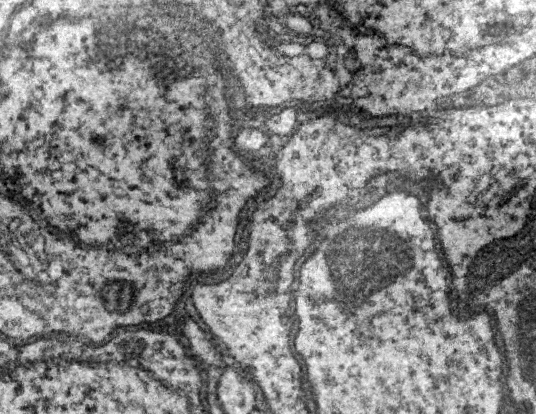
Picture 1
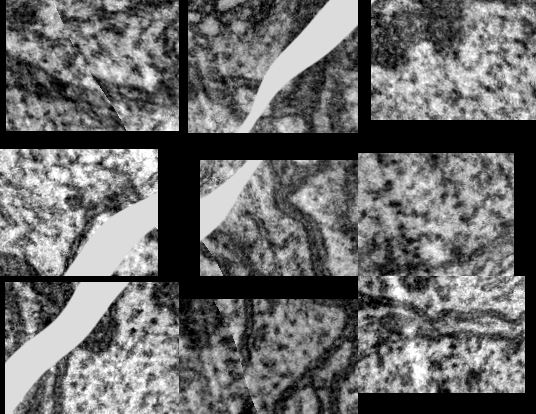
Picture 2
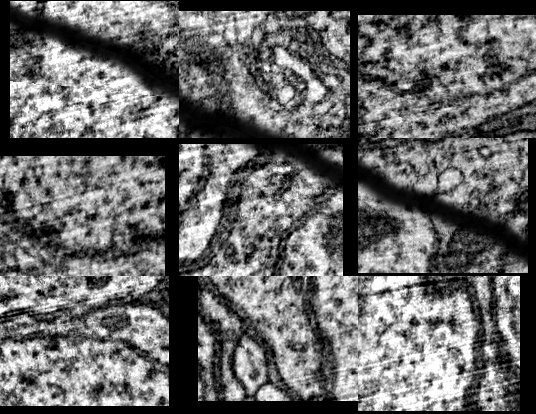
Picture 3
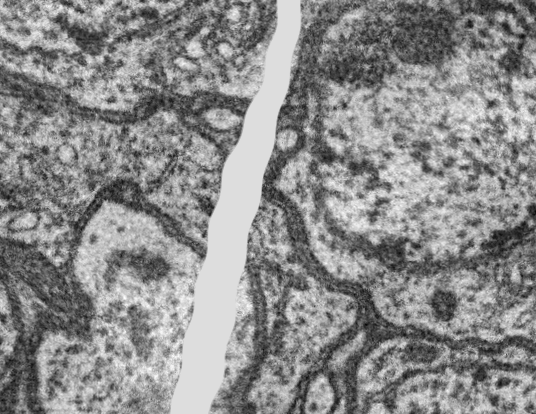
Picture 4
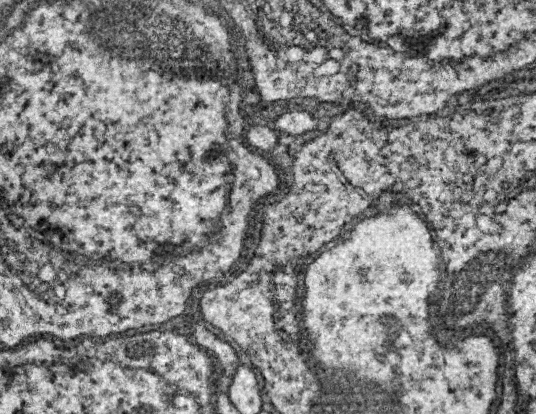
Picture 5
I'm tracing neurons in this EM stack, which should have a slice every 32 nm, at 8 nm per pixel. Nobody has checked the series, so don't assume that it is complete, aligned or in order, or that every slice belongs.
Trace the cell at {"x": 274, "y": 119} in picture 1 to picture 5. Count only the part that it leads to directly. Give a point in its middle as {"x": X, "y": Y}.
{"x": 295, "y": 123}

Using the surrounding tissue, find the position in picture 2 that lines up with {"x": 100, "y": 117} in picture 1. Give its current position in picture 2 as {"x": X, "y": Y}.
{"x": 463, "y": 103}

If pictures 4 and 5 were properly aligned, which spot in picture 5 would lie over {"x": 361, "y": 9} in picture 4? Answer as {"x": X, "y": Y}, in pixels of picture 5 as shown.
{"x": 181, "y": 8}

